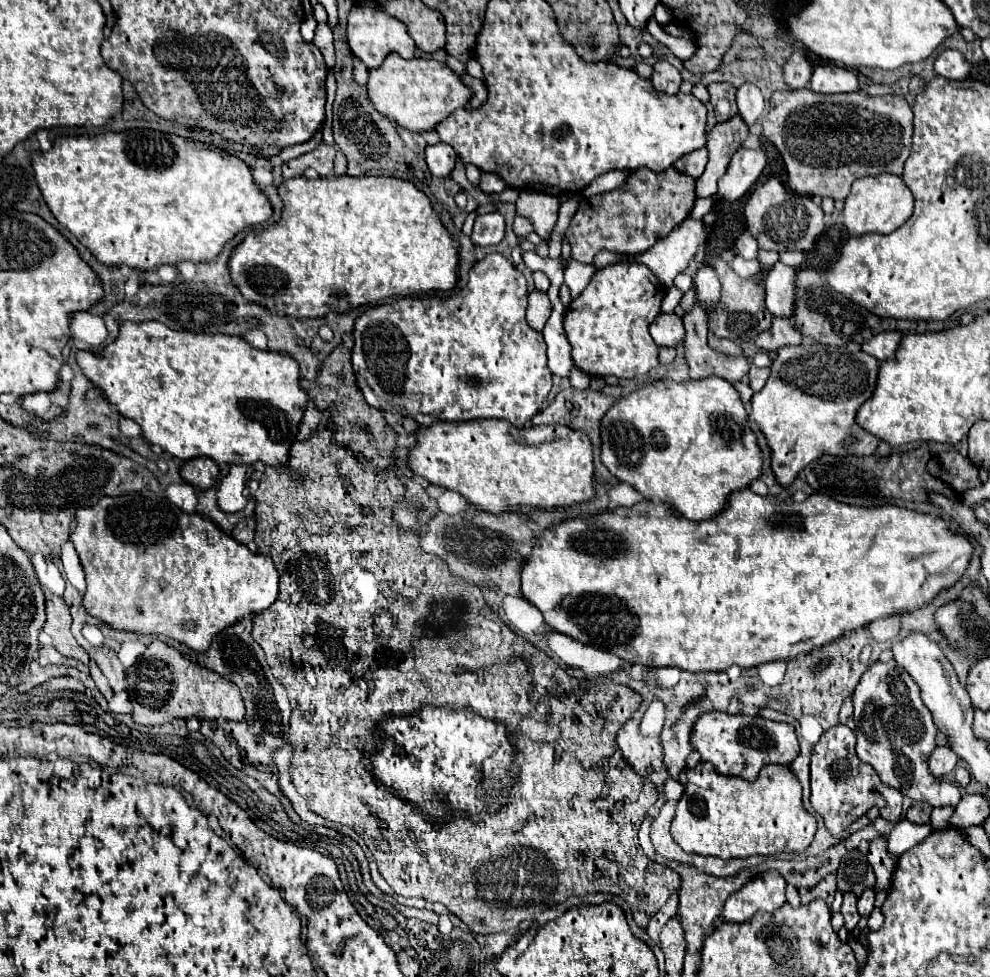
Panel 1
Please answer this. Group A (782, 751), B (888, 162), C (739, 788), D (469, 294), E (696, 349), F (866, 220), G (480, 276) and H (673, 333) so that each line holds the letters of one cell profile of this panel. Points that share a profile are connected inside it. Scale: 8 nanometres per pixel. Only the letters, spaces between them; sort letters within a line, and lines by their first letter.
A
B
C
D G
E
F
H

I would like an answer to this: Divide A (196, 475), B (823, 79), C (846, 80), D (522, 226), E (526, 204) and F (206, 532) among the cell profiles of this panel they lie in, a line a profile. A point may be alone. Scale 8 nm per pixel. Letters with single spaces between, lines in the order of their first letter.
A
B C
D
E
F

